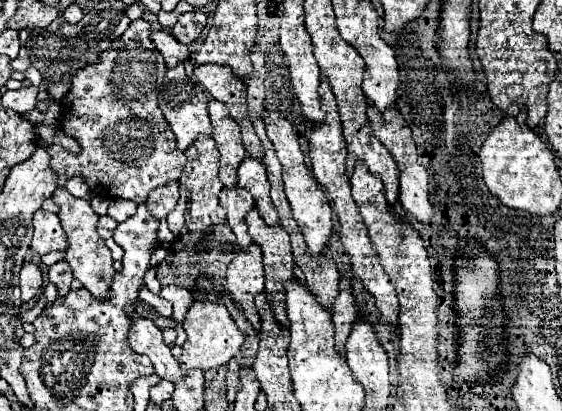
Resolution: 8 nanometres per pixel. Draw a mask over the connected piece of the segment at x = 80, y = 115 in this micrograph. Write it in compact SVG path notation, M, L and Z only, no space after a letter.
M144 19L132 21L126 33L100 55L100 61L96 65L86 65L72 77L72 87L64 95L60 107L62 107L62 121L60 129L78 141L80 151L70 153L64 147L50 145L50 169L56 175L70 177L82 177L84 183L92 189L94 195L114 199L130 199L134 203L146 203L146 197L152 189L166 185L168 181L180 179L182 169L186 165L186 155L176 149L174 133L170 125L166 125L166 119L162 117L162 111L158 109L158 93L162 89L162 79L166 73L164 57L158 53L154 43L150 41L150 23Z

